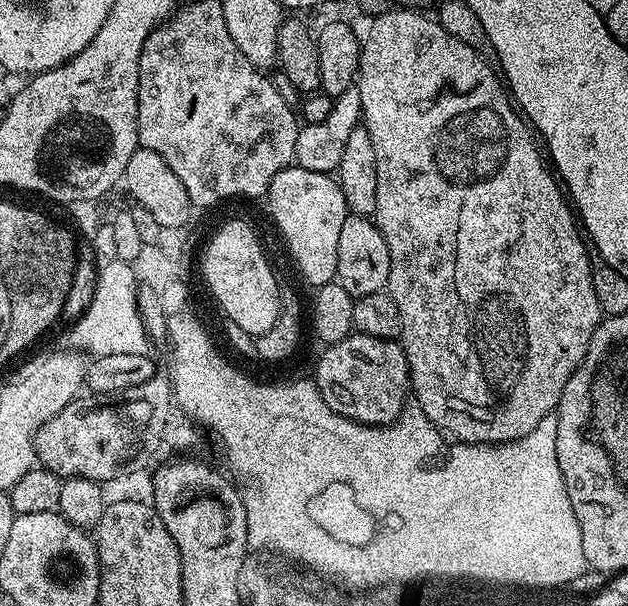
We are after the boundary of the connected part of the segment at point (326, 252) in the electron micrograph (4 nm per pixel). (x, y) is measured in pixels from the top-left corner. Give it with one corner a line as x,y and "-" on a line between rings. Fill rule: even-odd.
293,165
282,169
282,173
270,181
266,202
272,223
280,230
301,277
310,285
308,287
315,289
333,282
338,269
338,240
342,224
350,214
339,182
329,173
314,173

